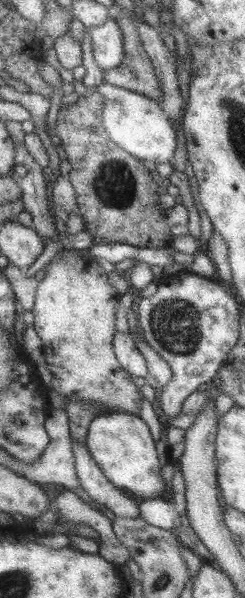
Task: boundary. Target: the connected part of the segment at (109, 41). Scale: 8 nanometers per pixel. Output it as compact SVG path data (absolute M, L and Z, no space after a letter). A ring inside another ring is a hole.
M112 16L102 26L88 29L92 43L93 60L103 70L115 68L124 56L122 34Z

